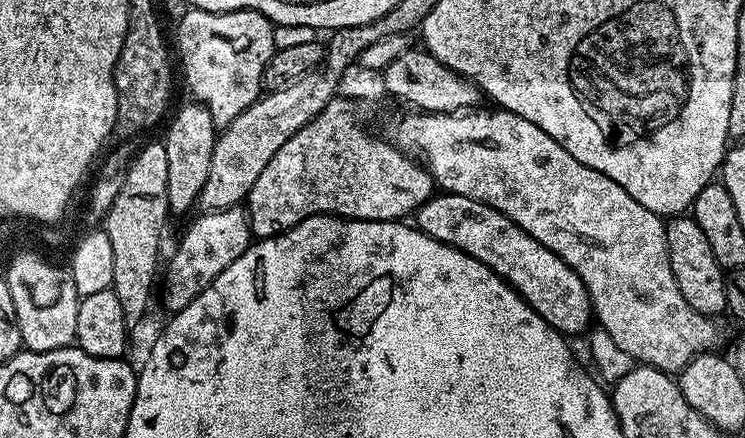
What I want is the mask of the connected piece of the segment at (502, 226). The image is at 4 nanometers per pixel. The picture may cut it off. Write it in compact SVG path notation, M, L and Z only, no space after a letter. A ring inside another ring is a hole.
M453 192L433 194L414 214L415 227L443 244L454 246L470 258L478 258L515 288L521 298L551 328L569 337L587 333L594 320L592 299L578 274L554 250L542 246L538 238L526 234L513 220L488 204Z

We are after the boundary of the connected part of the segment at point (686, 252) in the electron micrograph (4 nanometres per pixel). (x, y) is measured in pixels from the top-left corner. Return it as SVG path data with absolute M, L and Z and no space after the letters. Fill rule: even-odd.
M691 215L673 216L663 225L666 234L666 246L670 258L670 270L674 270L674 282L678 282L678 290L682 290L682 298L698 310L698 314L719 317L719 312L726 309L726 286L724 285L725 269L720 267L718 258L714 258L714 250L710 250L710 242L706 234L702 234L702 226L692 219Z

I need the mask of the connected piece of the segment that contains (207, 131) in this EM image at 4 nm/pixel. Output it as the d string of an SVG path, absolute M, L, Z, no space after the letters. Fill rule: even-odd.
M199 102L184 104L167 121L168 133L162 137L166 150L166 198L169 213L188 212L199 201L206 174L210 174L210 154L214 154L218 125L210 118L210 110Z

